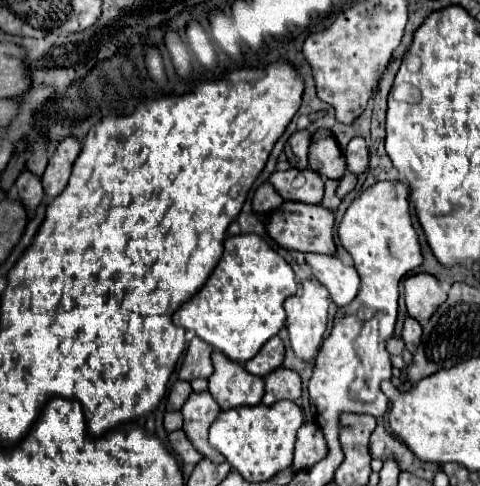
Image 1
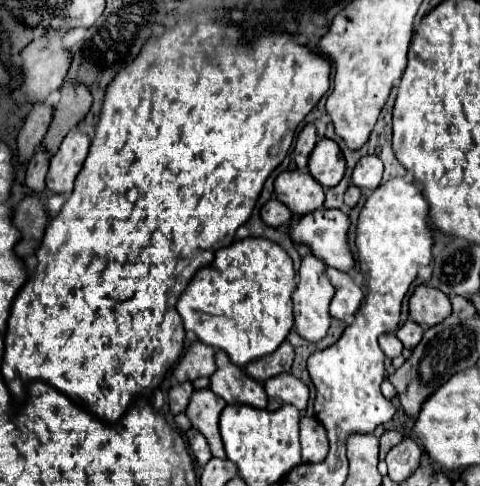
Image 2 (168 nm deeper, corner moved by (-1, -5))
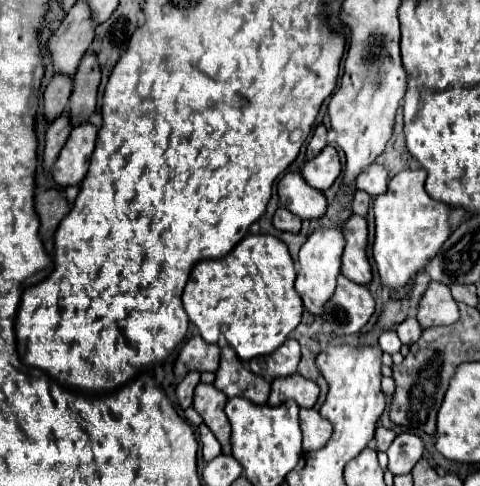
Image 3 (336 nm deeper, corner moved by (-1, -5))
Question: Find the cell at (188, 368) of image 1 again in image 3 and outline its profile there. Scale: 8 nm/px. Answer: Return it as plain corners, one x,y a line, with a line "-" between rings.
202,337
189,338
180,349
180,355
174,363
174,375
176,379
182,379
190,371
216,371
220,363
220,349
218,345
206,343

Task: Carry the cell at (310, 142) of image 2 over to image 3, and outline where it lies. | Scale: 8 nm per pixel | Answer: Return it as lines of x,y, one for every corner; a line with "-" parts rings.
318,125
312,133
312,139
310,139
308,147
306,147
306,159
314,159
324,147
326,147
326,127

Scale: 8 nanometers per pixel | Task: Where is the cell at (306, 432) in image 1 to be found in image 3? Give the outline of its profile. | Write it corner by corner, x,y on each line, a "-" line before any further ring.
300,409
300,429
304,433
302,447
304,451
318,451
326,445
332,435
332,427
322,415
314,409

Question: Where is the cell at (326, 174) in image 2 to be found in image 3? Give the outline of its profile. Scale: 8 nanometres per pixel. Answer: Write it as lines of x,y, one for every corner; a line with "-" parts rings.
328,145
314,159
310,159
304,165
302,177
308,181
310,187
314,187
318,191
326,191
338,179
340,171
342,171
342,163
340,163
338,151

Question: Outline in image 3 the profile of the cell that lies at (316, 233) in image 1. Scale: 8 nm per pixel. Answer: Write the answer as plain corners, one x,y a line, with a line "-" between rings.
350,215
350,219
342,223
342,235
346,239
346,247
342,253
342,275
354,283
366,285
372,279
370,263
366,257
366,219
360,215

